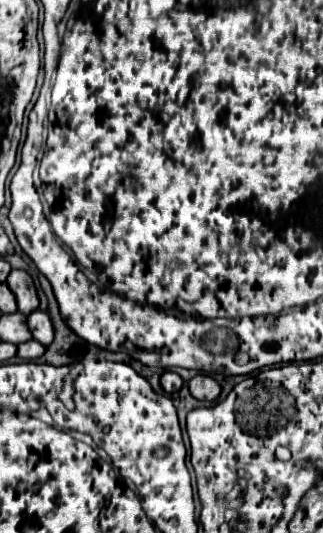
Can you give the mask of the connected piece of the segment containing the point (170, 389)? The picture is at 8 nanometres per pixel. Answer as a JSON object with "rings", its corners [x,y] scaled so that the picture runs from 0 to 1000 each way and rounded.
{"rings":[[[514,696],[502,707],[495,707],[495,719],[502,719],[502,726],[508,726],[508,734],[514,737],[545,737],[545,734],[557,734],[557,726],[563,726],[563,707],[551,704],[551,700],[539,700],[539,696]]]}

